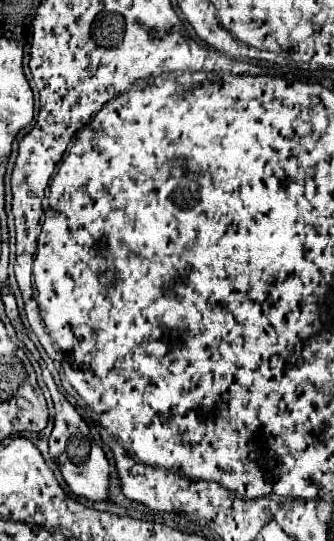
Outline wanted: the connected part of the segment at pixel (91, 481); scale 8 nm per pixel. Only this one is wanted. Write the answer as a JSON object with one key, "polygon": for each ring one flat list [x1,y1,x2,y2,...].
{"polygon":[[48,385,56,419,54,429,50,435,50,455,58,463,64,481,68,483,70,491,78,497,86,497,88,501,108,501,108,487,110,487,110,463,108,459,90,459,90,429,86,421,78,415,78,411,64,399,64,395,56,389,56,385]]}

